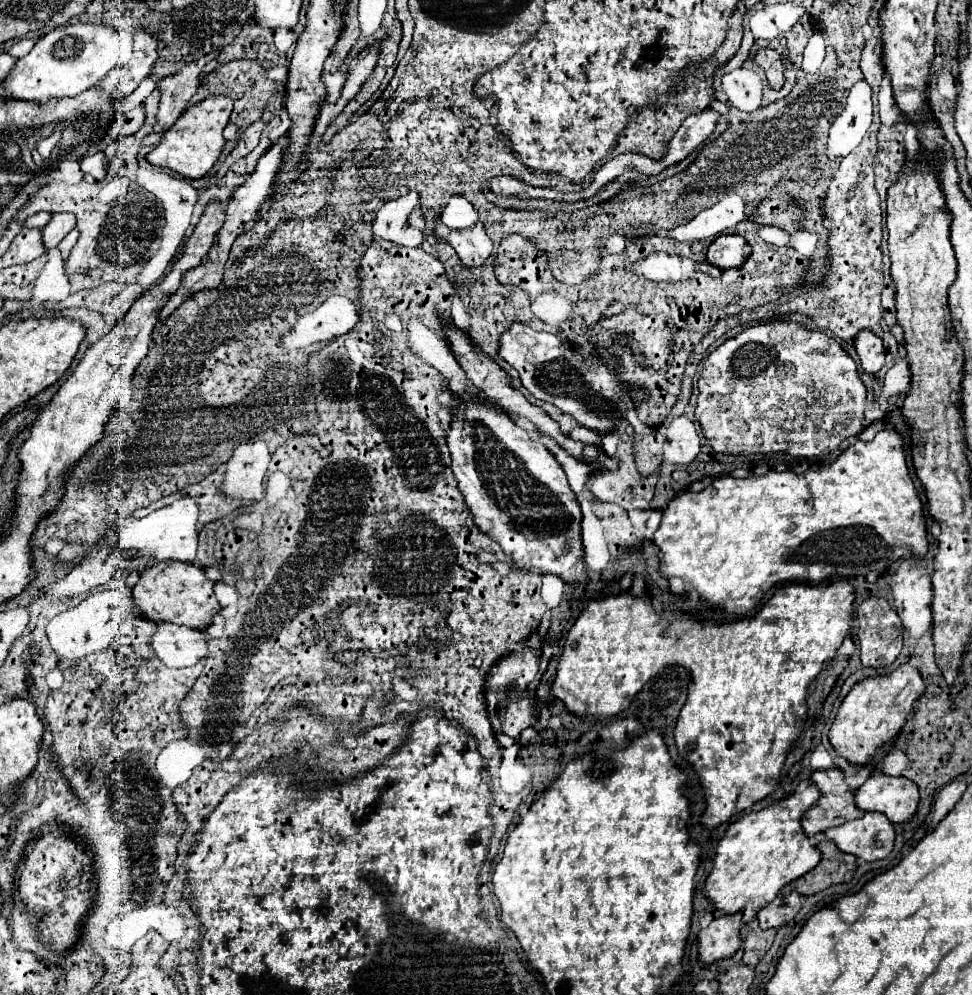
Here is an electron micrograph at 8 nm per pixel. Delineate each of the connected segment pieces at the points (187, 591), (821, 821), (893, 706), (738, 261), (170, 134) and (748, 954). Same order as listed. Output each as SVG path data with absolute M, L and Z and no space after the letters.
M162 561L146 569L134 585L134 603L146 619L158 623L176 623L190 629L206 629L212 617L222 609L214 597L214 581L210 581L202 567L180 561Z
M840 769L812 771L810 783L820 789L820 799L802 817L802 829L808 837L864 815L854 805L854 793L848 789Z
M904 663L900 669L896 669L890 675L868 677L856 683L846 695L846 699L842 701L838 715L830 727L828 733L830 745L850 765L858 765L858 767L868 765L880 747L894 741L894 737L904 727L908 713L912 711L914 703L922 693L924 693L922 677L918 669L908 663Z
M720 235L712 243L712 261L708 263L716 265L718 269L742 267L742 263L746 261L744 245L746 245L746 239L740 235Z
M210 95L204 101L188 107L176 119L176 123L162 135L162 141L146 155L146 161L150 165L170 169L188 179L204 177L222 153L222 147L226 143L222 131L230 121L230 113L232 113L232 99L224 95Z
M754 919L742 927L740 935L742 935L742 947L744 947L744 965L754 967L772 947L776 931L774 929L762 931L758 921Z

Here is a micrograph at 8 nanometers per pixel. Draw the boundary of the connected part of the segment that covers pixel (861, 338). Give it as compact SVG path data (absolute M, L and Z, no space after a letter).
M868 329L860 331L854 339L854 347L856 347L860 363L868 375L874 375L882 369L886 347L872 331L868 331Z

